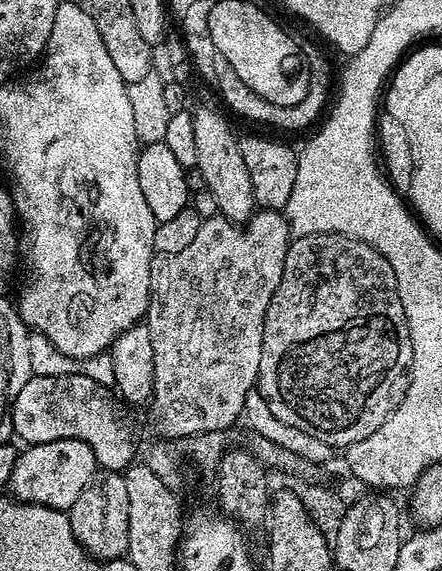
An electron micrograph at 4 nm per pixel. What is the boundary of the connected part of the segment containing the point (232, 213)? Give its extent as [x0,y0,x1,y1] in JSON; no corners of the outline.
[192,108,256,223]

